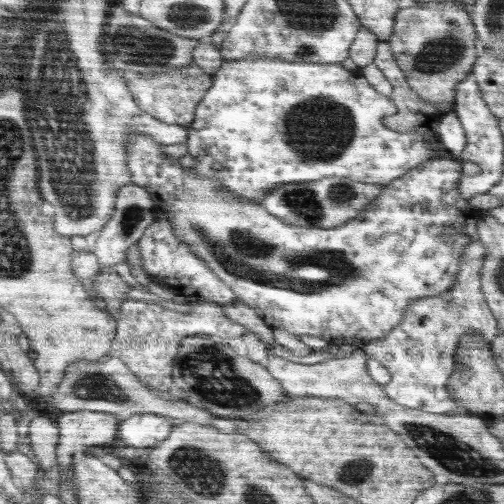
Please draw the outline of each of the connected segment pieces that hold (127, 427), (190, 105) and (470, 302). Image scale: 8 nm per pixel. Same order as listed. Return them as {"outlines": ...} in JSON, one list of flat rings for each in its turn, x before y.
{"outlines":[[[138,414,122,422,122,432,118,432,118,438,126,446,136,448,148,448,160,444,168,434,170,428,178,426,178,420,158,416,158,414]],[[192,61,186,67,164,71,158,73,158,76,132,76,132,78,128,78,128,82,130,82,130,92,133,93,134,100,137,101,142,110,166,124,188,126,194,121,198,103,204,98,206,90,212,86,214,75,204,72,202,67]],[[479,240,470,242,462,254,458,281,448,293,414,300,406,310,404,319,390,335,362,347,368,359,375,358,389,370,391,377,384,385,385,396,399,406,436,414,462,413,461,404,449,394,446,387,454,372,458,342,464,335,474,335,491,343,499,334,497,321,481,290,486,247]]]}

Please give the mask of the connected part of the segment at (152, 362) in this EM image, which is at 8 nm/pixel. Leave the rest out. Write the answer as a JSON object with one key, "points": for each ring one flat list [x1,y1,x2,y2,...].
{"points":[[128,300,124,302,117,319,116,348,114,352,122,359,130,371,146,385,166,392,172,382,172,360,178,354,181,341,190,334,216,334,215,339,226,342,232,337,243,336,247,329,242,324,226,318,220,304,200,304,192,306,190,314,174,312,177,305,163,307,154,302]]}

